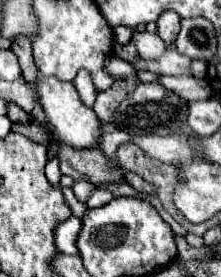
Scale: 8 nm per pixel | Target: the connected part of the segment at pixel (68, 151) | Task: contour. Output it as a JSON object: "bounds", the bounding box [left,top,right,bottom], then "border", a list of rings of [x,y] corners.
{"bounds":[39,125,123,185],"border":[[[39,125],[45,133],[47,139],[47,149],[57,143],[57,159],[59,159],[59,169],[63,175],[71,175],[75,179],[85,179],[93,185],[105,185],[105,183],[117,183],[123,179],[119,167],[113,167],[103,153],[99,153],[97,147],[89,149],[75,149],[59,141],[55,131],[47,125]]]}

